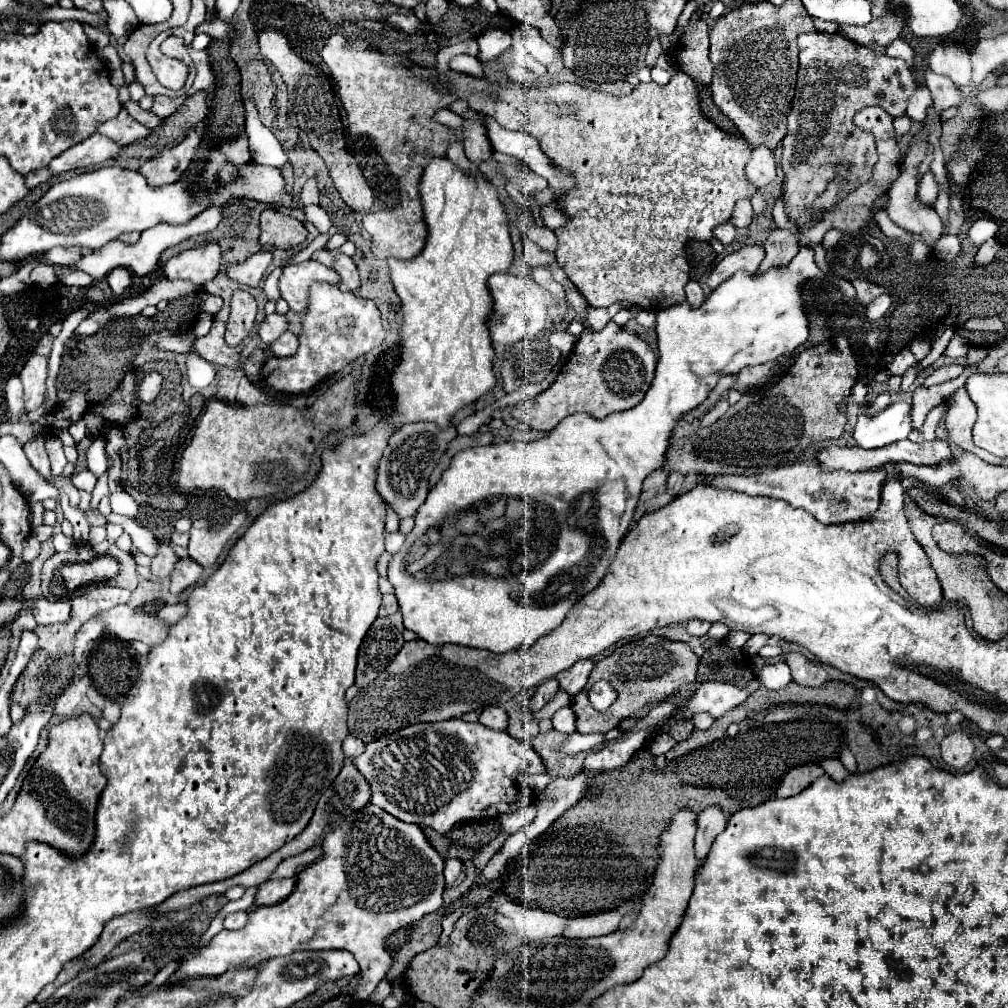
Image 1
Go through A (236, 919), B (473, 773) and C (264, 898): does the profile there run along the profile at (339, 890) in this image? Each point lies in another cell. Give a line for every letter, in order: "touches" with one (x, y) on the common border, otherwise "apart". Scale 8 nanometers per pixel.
A: touches (240, 928)
B: touches (393, 815)
C: touches (282, 900)

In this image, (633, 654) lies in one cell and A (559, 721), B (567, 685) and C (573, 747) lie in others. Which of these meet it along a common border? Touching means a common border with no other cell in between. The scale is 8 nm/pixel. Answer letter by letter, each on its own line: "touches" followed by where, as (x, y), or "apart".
A: touches (575, 717)
B: touches (585, 683)
C: touches (590, 733)

